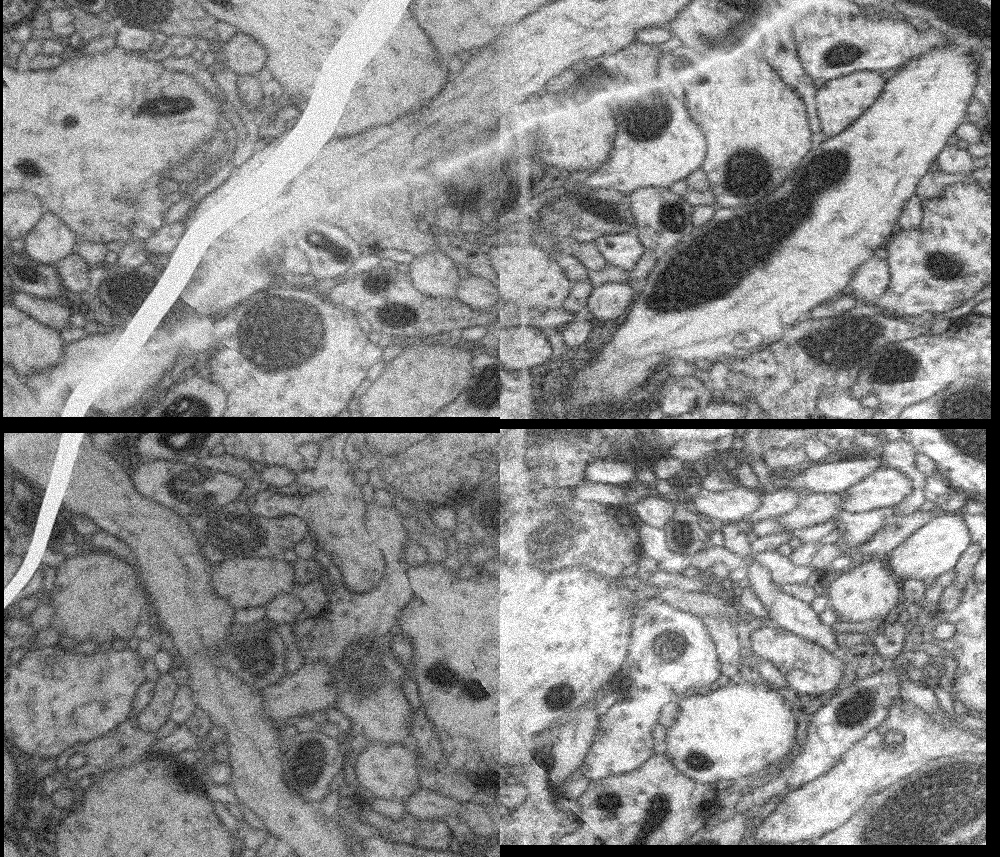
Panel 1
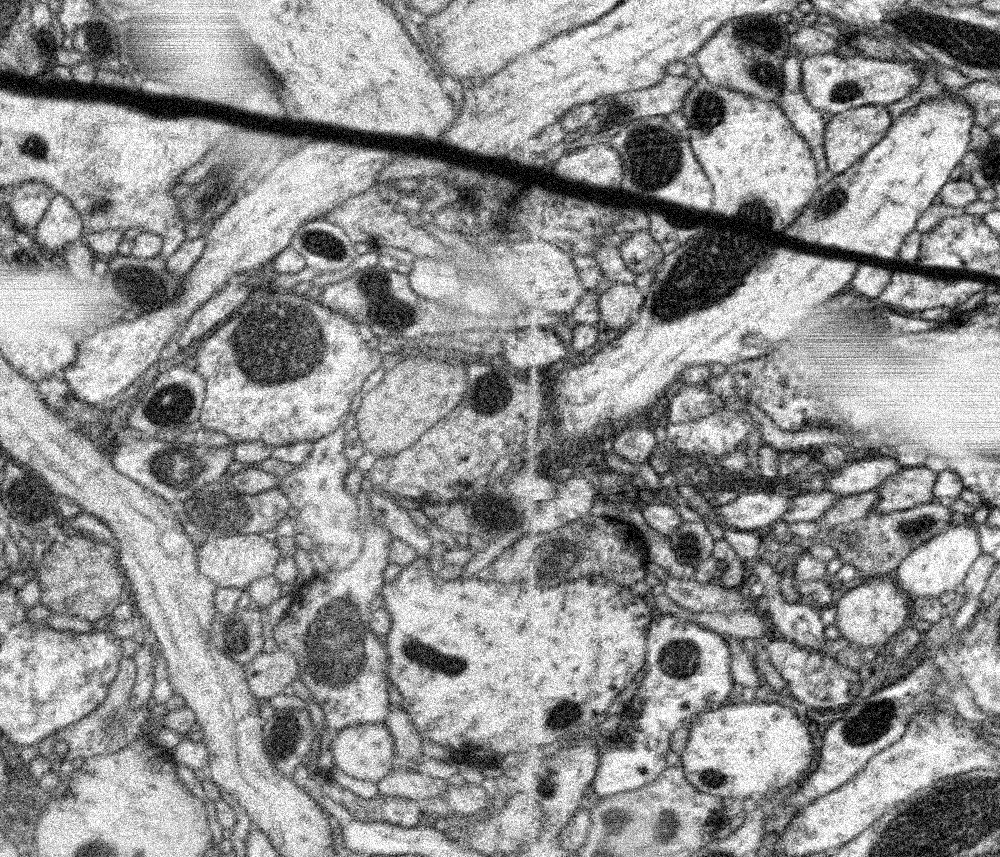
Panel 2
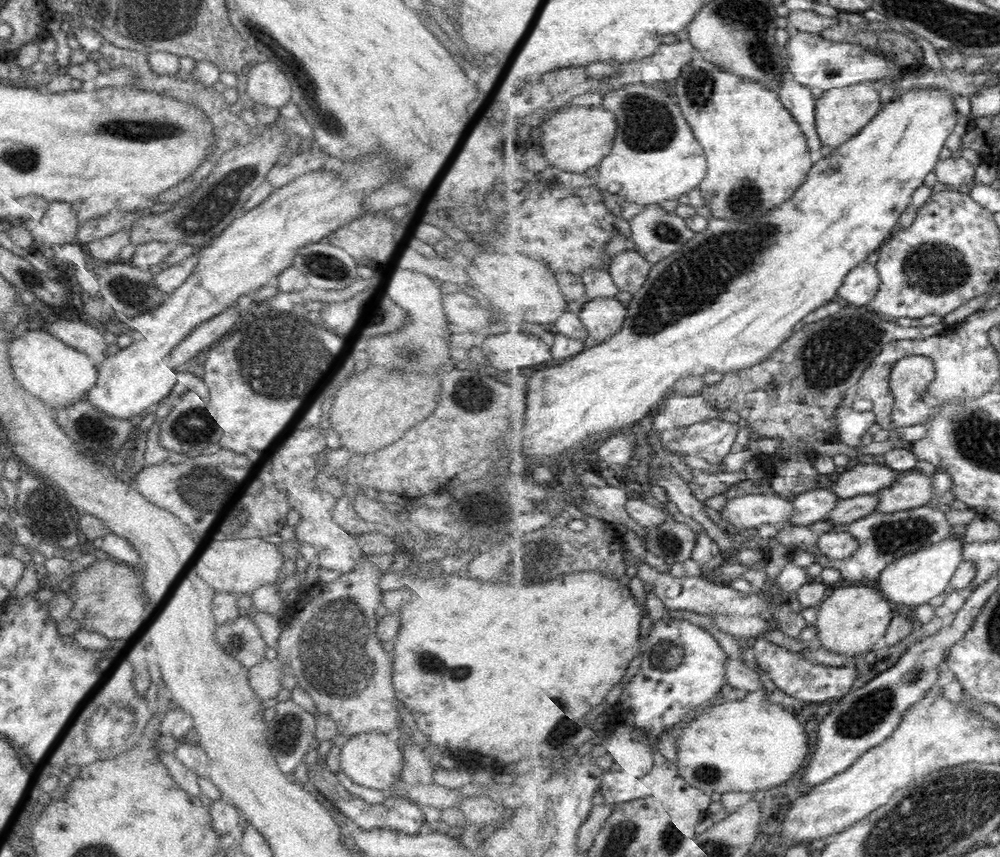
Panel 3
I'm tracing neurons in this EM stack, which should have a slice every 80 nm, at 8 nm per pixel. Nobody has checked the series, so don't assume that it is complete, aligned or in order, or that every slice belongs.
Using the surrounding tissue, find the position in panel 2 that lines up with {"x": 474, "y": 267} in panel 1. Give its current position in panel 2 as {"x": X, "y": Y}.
{"x": 473, "y": 265}

